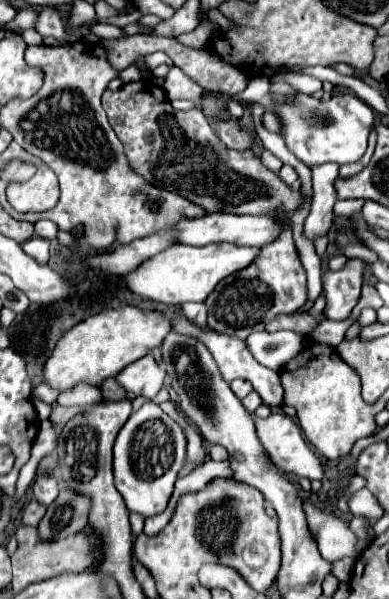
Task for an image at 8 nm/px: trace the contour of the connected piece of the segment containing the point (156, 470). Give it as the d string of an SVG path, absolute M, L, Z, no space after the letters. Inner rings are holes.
M147 401L139 411L135 411L129 417L129 421L123 425L123 429L115 439L113 473L115 473L115 487L123 495L125 505L131 509L131 513L141 513L149 517L149 515L161 513L167 507L177 473L185 463L183 449L185 449L185 435L181 427L165 411L161 411L159 405ZM159 435L165 437L161 445L157 445ZM153 437L155 437L155 443L153 443ZM175 449L181 449L181 451L175 451Z

